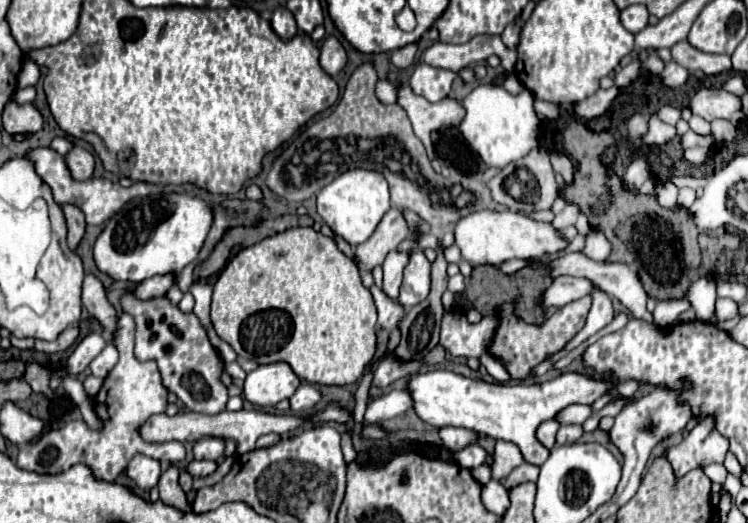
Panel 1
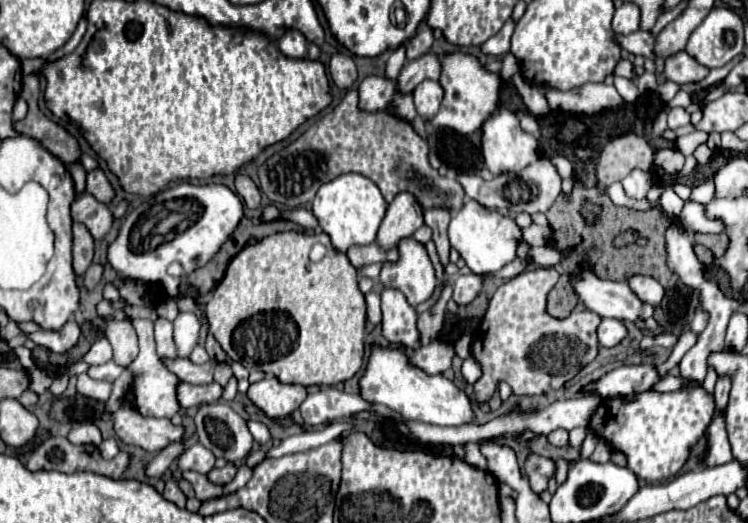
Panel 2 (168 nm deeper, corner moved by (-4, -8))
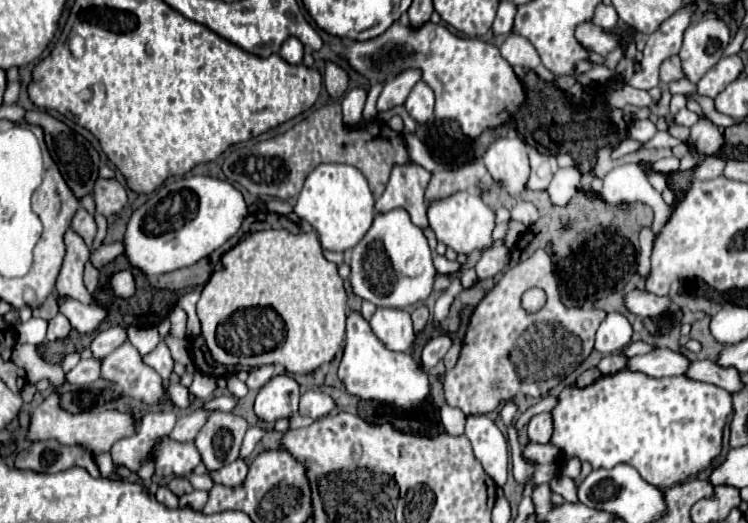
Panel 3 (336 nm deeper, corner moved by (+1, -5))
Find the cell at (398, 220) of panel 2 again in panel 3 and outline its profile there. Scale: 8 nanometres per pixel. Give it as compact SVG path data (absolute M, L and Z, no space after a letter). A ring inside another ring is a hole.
M405 163L397 165L391 171L389 183L385 193L377 199L375 209L377 211L391 211L391 209L407 209L411 215L411 221L425 229L427 227L427 205L423 201L425 187L431 179L431 173L423 169L417 163Z

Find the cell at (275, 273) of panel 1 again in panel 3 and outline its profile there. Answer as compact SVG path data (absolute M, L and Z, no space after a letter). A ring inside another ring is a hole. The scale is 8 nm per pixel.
M269 229L247 235L233 249L229 249L221 257L221 269L217 269L211 279L205 283L201 291L201 299L197 303L197 315L201 321L201 335L217 363L223 365L243 365L243 367L261 367L261 365L283 365L289 373L313 373L321 363L331 361L343 345L345 339L345 317L347 317L347 293L343 287L343 279L337 273L337 265L329 263L321 253L321 243L315 233L299 233L293 235L285 229Z

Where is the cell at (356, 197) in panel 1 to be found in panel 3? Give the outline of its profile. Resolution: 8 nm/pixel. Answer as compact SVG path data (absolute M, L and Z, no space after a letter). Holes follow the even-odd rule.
M319 165L307 175L293 211L315 229L325 249L343 253L353 249L363 239L365 231L369 231L375 217L373 205L375 201L367 179L359 169L351 165Z

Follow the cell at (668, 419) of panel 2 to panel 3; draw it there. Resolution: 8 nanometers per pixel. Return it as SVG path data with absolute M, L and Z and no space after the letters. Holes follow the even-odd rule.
M621 369L613 375L601 375L585 387L571 383L557 395L557 405L551 411L553 435L549 443L561 451L561 461L577 457L579 461L591 463L593 469L613 469L619 463L627 463L635 467L647 483L667 489L705 471L719 457L723 427L731 411L731 393L711 383L685 379L685 375L653 379L641 375L641 371Z

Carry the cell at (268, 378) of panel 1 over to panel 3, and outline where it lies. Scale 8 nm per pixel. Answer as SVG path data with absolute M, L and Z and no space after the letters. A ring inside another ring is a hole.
M289 375L271 377L255 399L255 413L261 421L275 423L277 419L297 413L299 385Z

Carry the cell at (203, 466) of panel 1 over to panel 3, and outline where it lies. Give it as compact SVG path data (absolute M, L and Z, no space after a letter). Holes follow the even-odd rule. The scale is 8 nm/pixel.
M237 459L229 467L223 467L211 473L215 483L227 485L227 487L239 487L245 481L245 475L247 475L247 463L243 459Z

